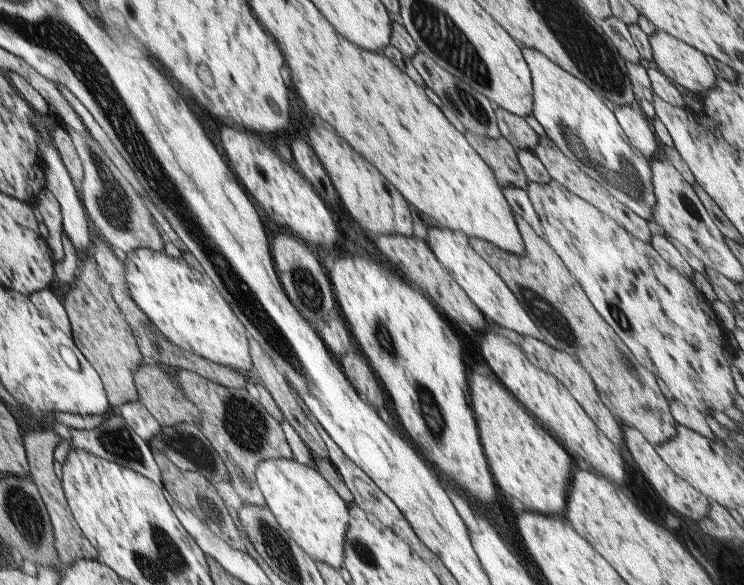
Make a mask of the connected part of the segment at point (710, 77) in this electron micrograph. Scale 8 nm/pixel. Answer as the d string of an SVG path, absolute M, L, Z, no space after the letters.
M655 30L649 36L649 44L659 72L663 72L671 82L683 86L685 94L701 98L711 90L715 74L711 72L705 54L663 30Z

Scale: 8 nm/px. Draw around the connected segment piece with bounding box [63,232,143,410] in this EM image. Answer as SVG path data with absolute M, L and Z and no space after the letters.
M93 232L93 236L89 236L89 246L79 256L77 276L69 284L69 290L63 298L63 306L69 316L69 324L71 324L71 332L73 332L71 338L77 346L77 350L89 360L89 364L93 364L93 368L97 370L97 376L101 376L101 382L103 382L111 408L117 410L127 402L139 400L131 374L133 374L133 370L137 370L143 364L143 356L137 348L137 342L133 338L133 332L131 332L127 320L123 318L119 306L115 304L113 296L109 294L109 286L105 284L105 280L99 274L97 262L93 258L93 240L95 238L103 240L99 236L99 232Z

